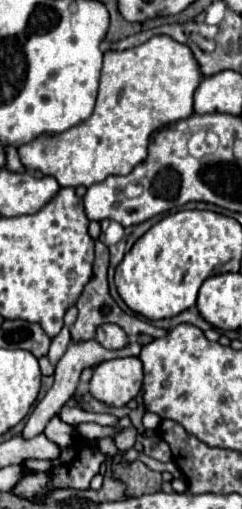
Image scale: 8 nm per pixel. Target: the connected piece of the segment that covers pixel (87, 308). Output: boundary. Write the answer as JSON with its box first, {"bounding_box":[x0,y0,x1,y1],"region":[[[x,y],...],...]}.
{"bounding_box":[72,239,168,343],"region":[[[98,239],[98,241],[96,241],[94,275],[92,275],[92,279],[86,283],[86,287],[84,287],[84,291],[82,291],[80,299],[78,299],[78,303],[76,303],[76,307],[78,307],[78,319],[76,319],[74,327],[72,327],[72,341],[74,341],[74,343],[80,343],[80,341],[86,341],[86,339],[94,339],[96,329],[98,329],[100,325],[104,325],[104,323],[114,323],[114,325],[122,327],[128,335],[138,335],[138,333],[146,333],[146,335],[150,335],[150,337],[162,337],[162,335],[166,335],[166,333],[168,333],[166,329],[154,327],[154,325],[150,325],[150,323],[138,319],[136,315],[124,313],[124,311],[118,307],[118,303],[116,303],[116,301],[110,297],[110,293],[108,293],[106,269],[108,269],[108,247]]]}

